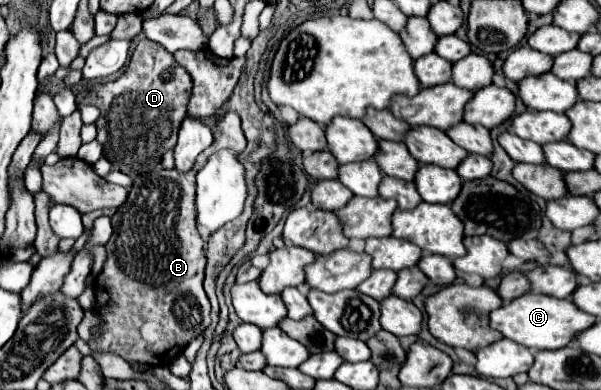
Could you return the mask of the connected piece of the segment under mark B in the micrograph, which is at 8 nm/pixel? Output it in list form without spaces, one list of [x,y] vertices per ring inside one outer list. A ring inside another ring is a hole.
[[[226,112],[226,116],[214,128],[214,144],[198,156],[198,164],[192,172],[180,174],[178,170],[156,168],[134,180],[134,186],[118,212],[112,216],[114,234],[106,244],[108,260],[102,274],[94,282],[96,290],[96,310],[100,312],[104,326],[102,334],[90,342],[94,352],[112,352],[122,356],[126,362],[146,364],[150,368],[158,364],[170,364],[194,338],[202,336],[210,324],[210,302],[202,288],[206,258],[202,258],[202,244],[196,230],[196,208],[194,208],[194,176],[206,164],[206,160],[222,150],[230,148],[242,152],[246,148],[246,138],[240,128],[240,116],[236,112]]]

